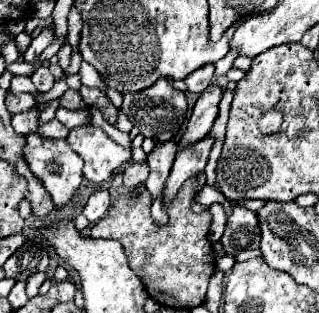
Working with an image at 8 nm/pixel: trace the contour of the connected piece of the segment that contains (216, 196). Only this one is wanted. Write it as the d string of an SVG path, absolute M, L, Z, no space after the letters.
M205 184L198 195L196 195L195 201L206 207L217 202L223 206L226 216L229 216L232 213L232 202L228 201L219 190L208 184Z

